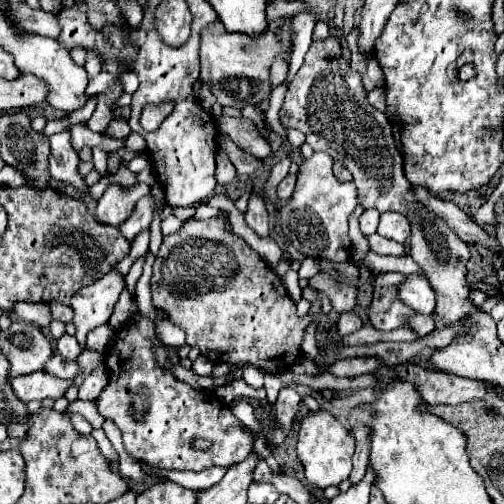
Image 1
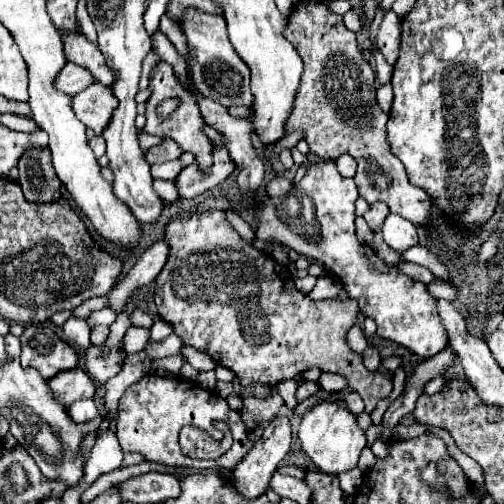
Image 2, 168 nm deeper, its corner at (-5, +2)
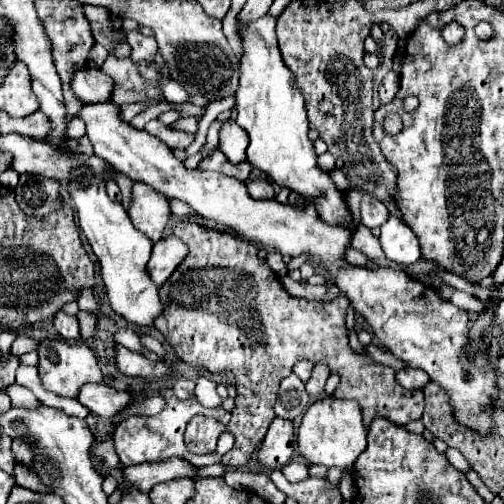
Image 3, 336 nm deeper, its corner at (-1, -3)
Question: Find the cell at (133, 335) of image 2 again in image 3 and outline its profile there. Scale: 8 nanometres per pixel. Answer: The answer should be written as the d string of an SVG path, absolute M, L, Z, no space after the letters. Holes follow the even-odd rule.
M140 333L138 335L140 337L140 343L142 343L142 347L146 347L148 351L152 351L152 353L156 353L156 355L160 355L160 358L165 358L164 349L162 349L162 345L160 345L160 341L158 339L154 339L152 335L146 335L146 333Z

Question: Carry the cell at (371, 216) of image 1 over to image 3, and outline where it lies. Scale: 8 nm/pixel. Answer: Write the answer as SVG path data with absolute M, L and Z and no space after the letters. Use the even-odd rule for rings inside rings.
M364 195L360 211L362 211L362 225L366 225L368 229L380 227L382 223L386 223L386 217L390 215L388 207L382 201L372 199L370 195Z

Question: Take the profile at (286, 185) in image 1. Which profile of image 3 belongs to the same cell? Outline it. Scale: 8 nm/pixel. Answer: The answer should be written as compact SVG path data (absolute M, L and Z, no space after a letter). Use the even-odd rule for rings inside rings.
M256 179L256 181L248 181L246 187L254 199L274 199L274 187L270 181Z

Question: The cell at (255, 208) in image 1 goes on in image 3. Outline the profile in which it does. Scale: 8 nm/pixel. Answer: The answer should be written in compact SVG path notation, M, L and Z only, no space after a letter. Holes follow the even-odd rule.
M224 121L220 129L220 151L228 157L228 161L246 161L248 135L236 121Z

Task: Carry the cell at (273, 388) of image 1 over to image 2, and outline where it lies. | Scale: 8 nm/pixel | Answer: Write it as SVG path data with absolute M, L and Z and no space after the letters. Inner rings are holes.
M276 416L264 426L260 440L254 444L254 448L242 458L242 462L232 472L232 482L244 498L258 498L268 490L268 482L274 470L280 466L282 458L290 452L290 442L292 442L292 430L290 430L290 420L286 416Z

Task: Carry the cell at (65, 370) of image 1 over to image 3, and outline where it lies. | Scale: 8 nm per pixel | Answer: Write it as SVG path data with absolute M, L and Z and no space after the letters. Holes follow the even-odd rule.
M116 345L116 369L130 377L150 377L168 373L168 367L164 363L148 361L144 355L134 353L122 345Z

